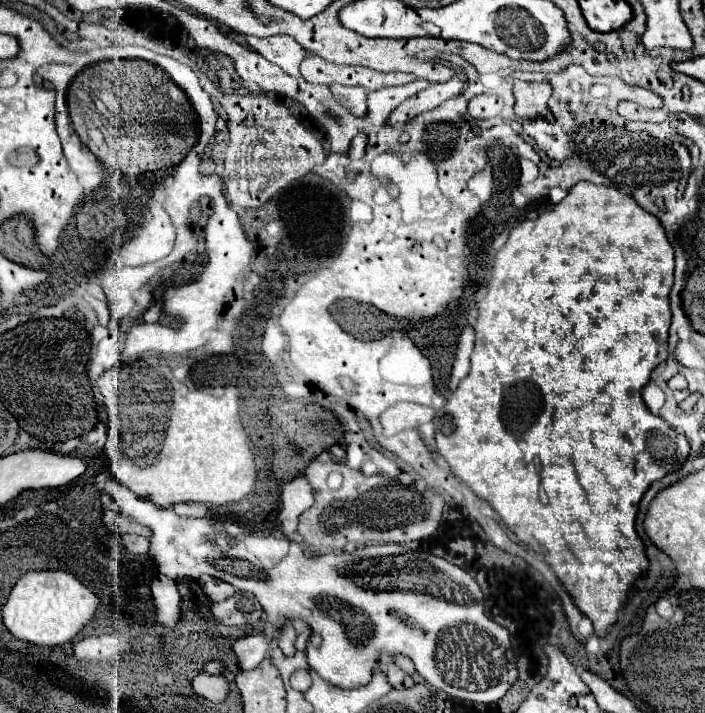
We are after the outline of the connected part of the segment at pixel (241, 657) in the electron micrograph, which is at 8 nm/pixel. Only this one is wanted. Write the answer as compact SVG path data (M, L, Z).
M250 635L250 637L236 641L234 653L238 657L240 669L252 669L252 667L260 665L274 639L276 639L276 635Z

